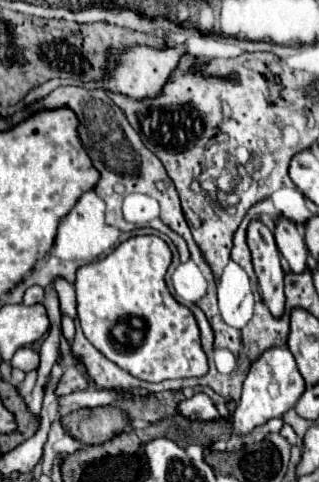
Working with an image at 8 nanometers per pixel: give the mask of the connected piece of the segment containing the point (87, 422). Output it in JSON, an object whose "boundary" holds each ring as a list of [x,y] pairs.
{"boundary":[[[79,408],[61,418],[61,424],[69,436],[81,444],[103,444],[127,428],[127,418],[121,410],[107,408]]]}

